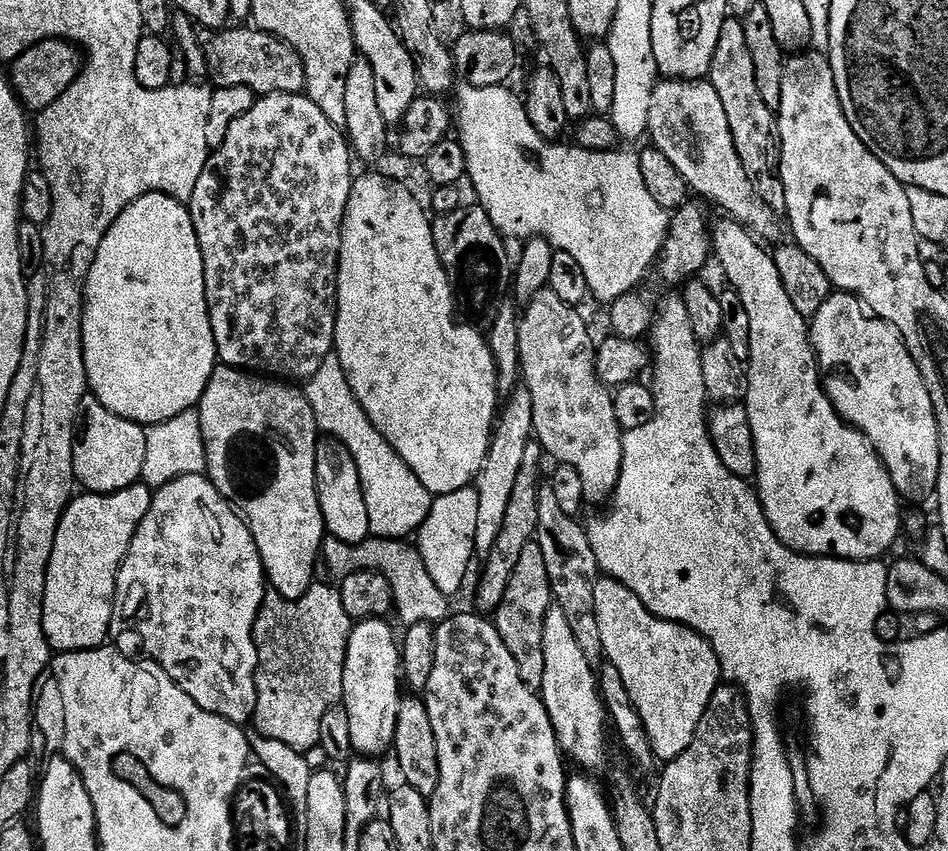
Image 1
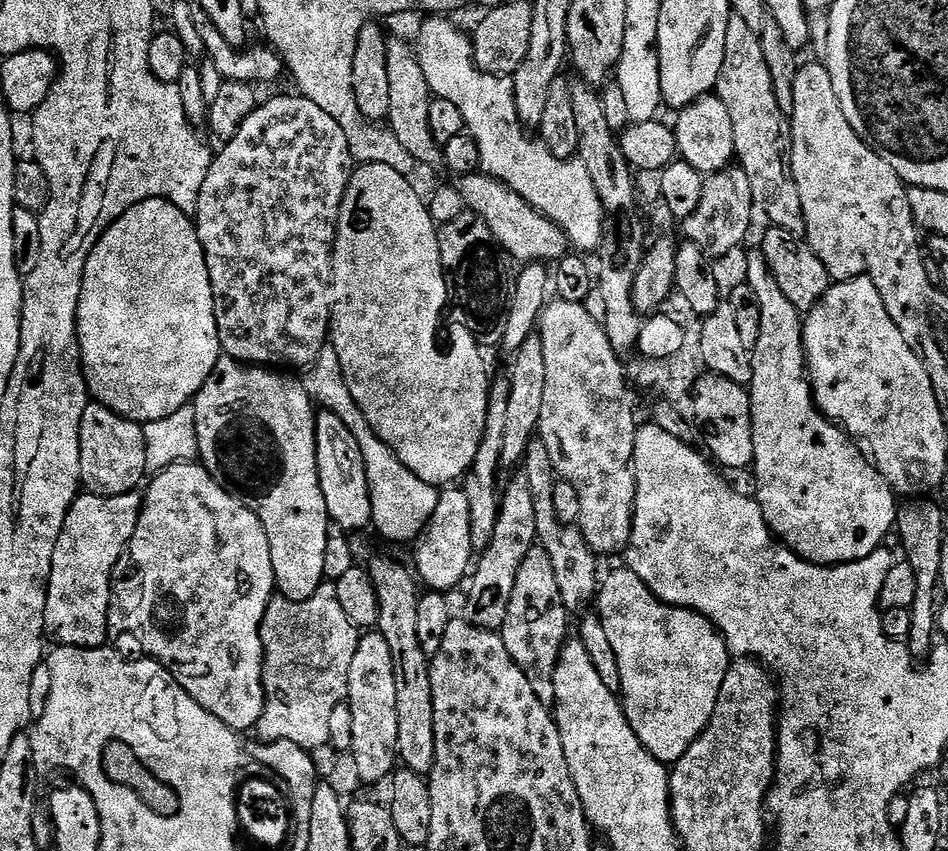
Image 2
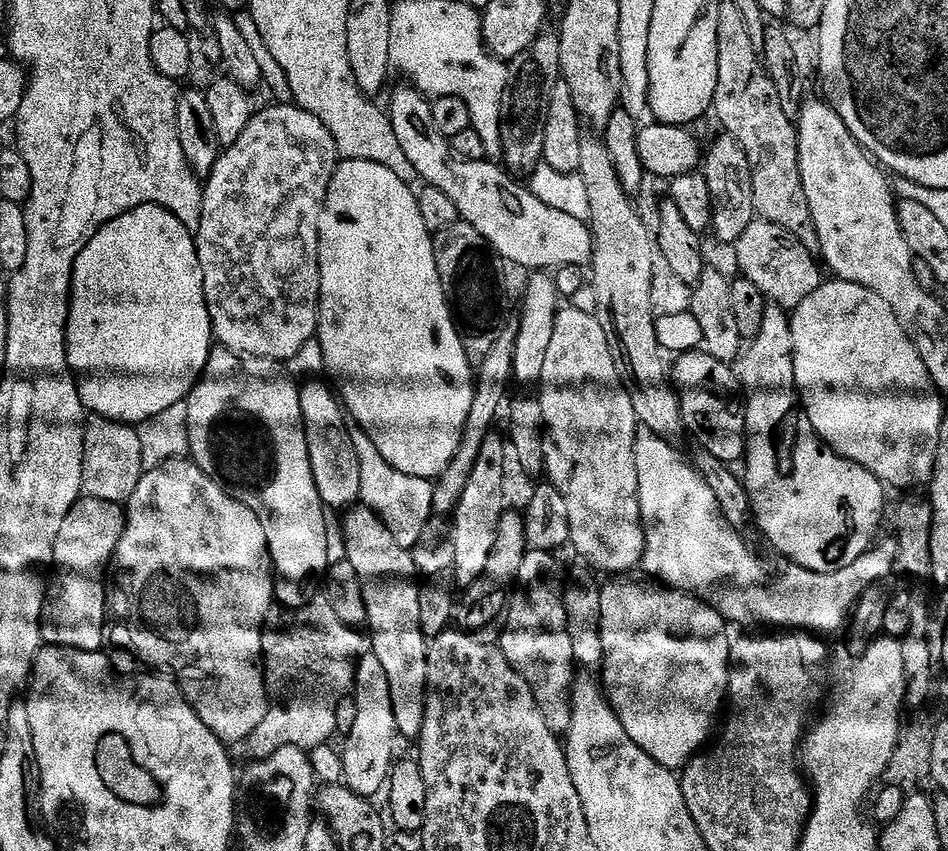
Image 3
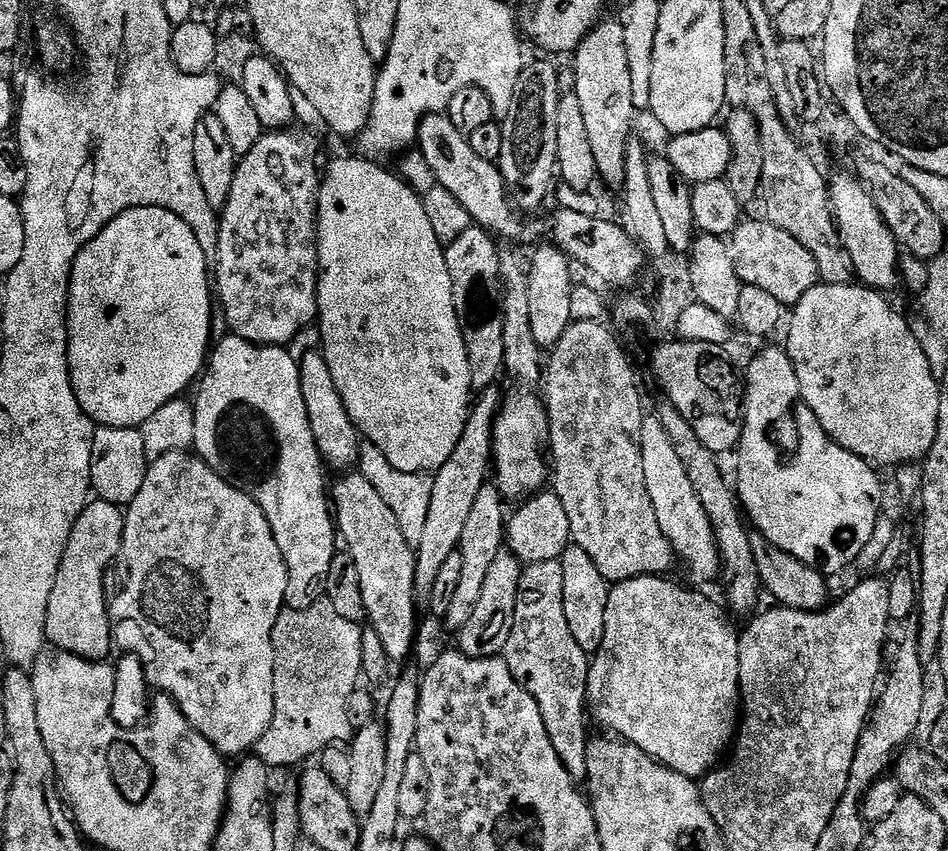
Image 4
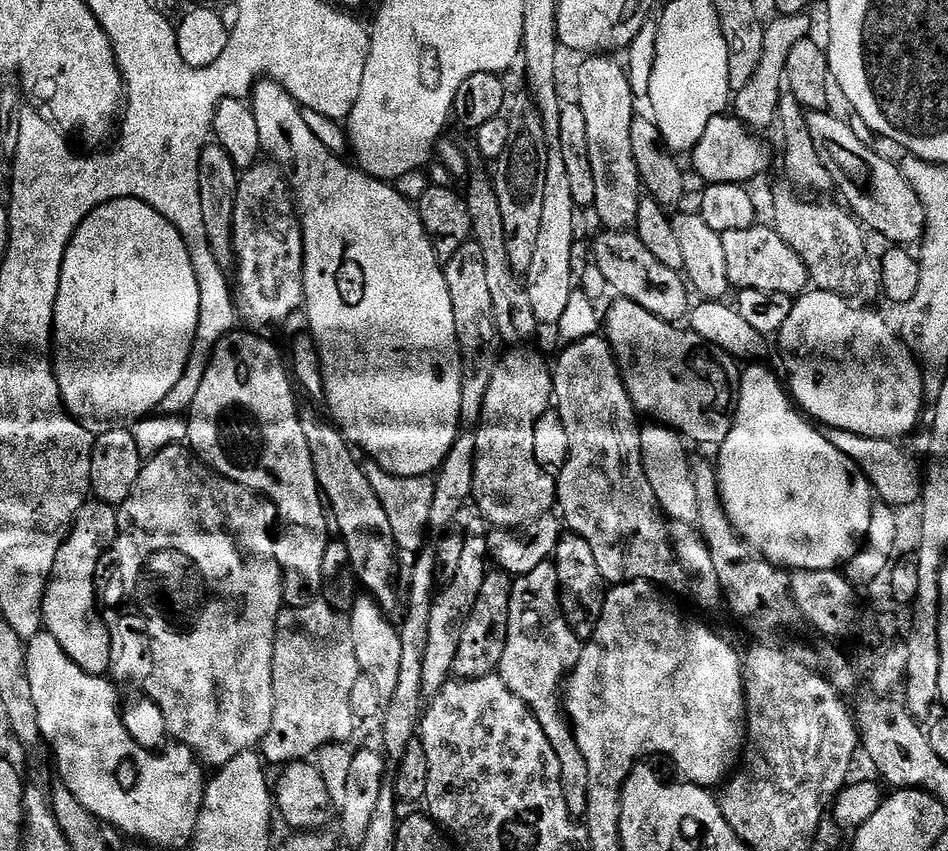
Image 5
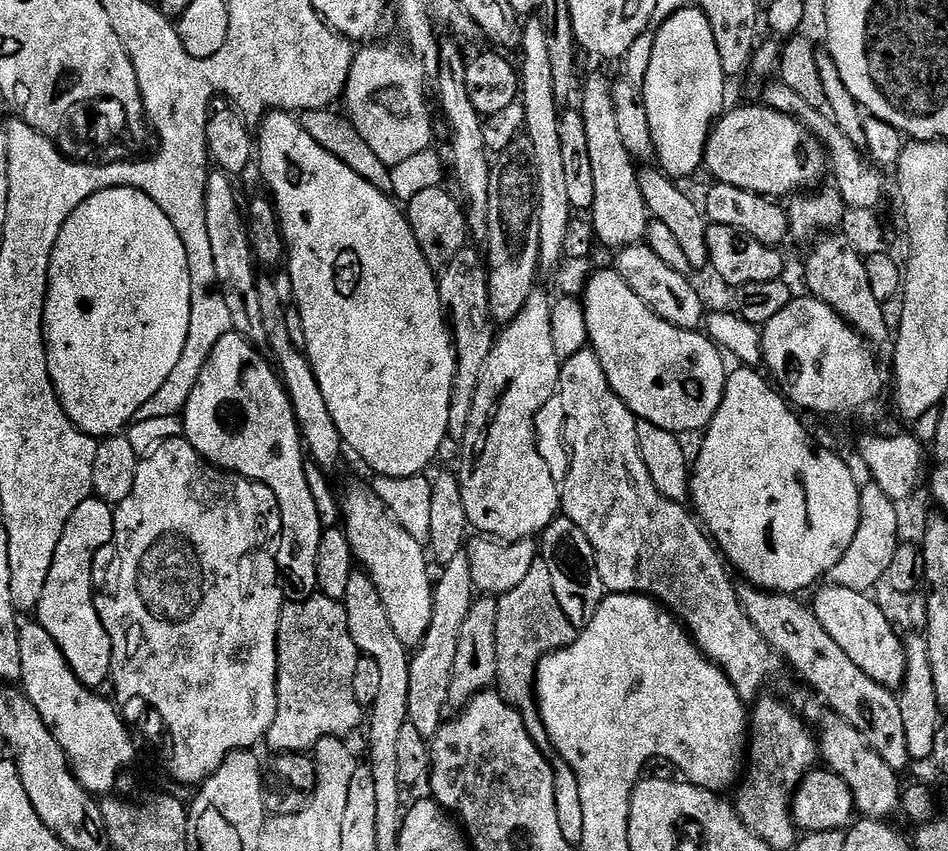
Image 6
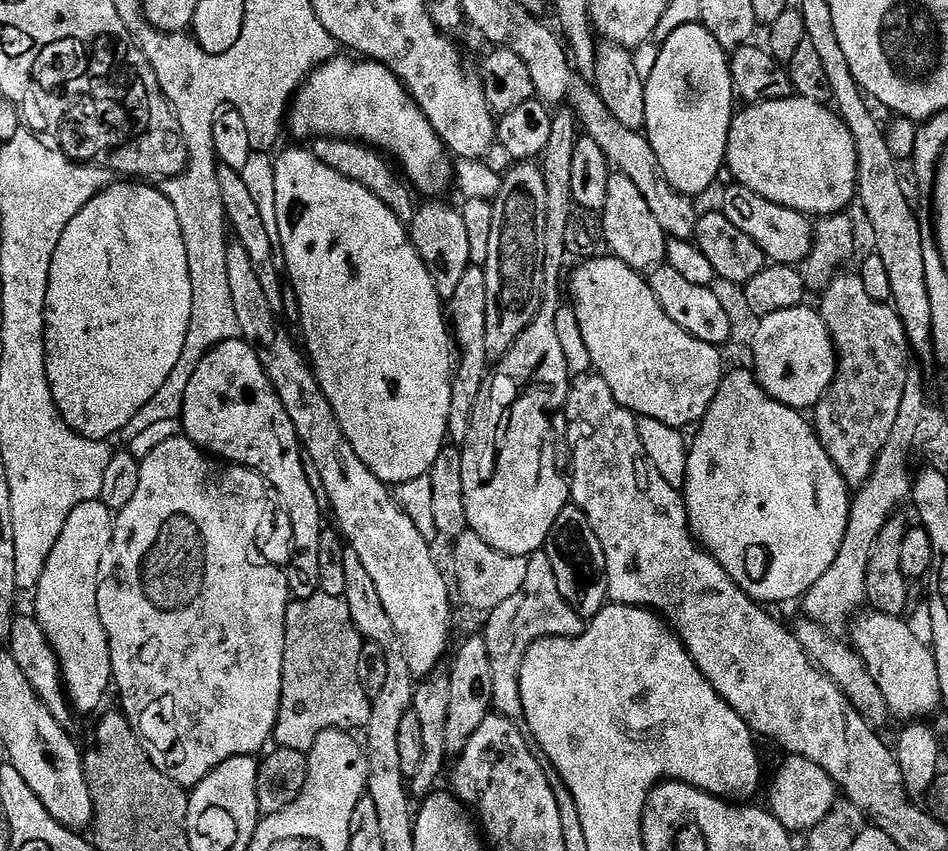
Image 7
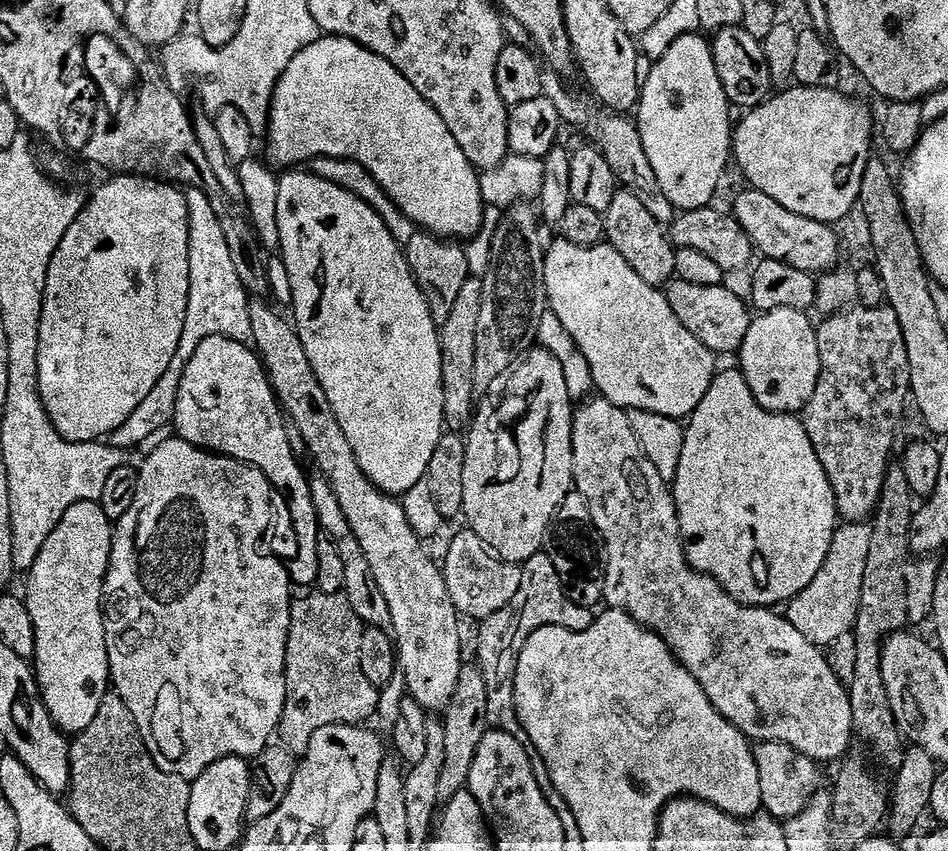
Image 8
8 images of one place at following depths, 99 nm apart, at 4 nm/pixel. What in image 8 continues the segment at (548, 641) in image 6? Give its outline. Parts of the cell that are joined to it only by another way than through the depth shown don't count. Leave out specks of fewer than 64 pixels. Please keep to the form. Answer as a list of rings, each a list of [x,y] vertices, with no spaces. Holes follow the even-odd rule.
[[[542,550],[538,554],[534,554],[534,558],[527,560],[521,567],[520,573],[522,574],[522,586],[518,586],[518,594],[514,594],[514,598],[510,598],[510,602],[506,606],[502,606],[502,610],[488,616],[479,625],[480,637],[476,640],[474,664],[480,669],[482,679],[486,682],[486,714],[489,725],[493,729],[508,732],[514,738],[524,740],[524,728],[520,725],[520,719],[516,713],[516,699],[514,698],[514,678],[516,677],[516,667],[522,646],[528,641],[534,630],[544,628],[548,624],[558,624],[566,630],[574,630],[575,632],[586,630],[592,624],[594,612],[591,608],[583,608],[570,602],[570,598],[562,586],[562,578],[558,578],[558,570],[554,570],[554,562],[550,562],[547,552]]]

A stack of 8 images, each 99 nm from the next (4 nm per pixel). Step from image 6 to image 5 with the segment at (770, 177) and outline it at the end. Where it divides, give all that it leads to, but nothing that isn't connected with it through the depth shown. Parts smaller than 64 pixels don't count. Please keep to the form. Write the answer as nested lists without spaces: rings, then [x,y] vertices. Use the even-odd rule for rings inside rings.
[[[717,114],[710,118],[706,134],[697,142],[690,153],[692,164],[698,175],[709,184],[742,184],[760,176],[768,168],[768,148],[759,140],[755,131],[737,120],[732,114]]]

